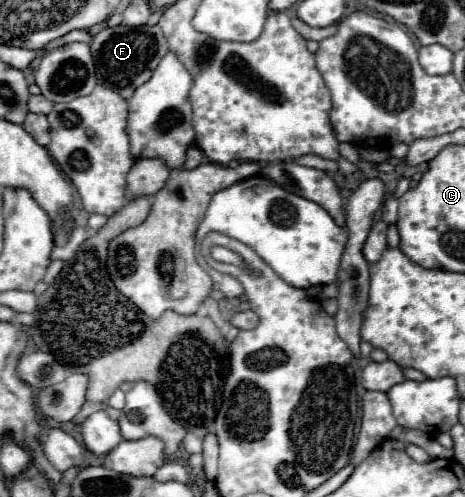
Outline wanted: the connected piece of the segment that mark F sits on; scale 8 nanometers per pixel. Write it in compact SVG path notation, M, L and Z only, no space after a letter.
M159 26L105 28L99 34L95 34L91 50L97 66L97 82L101 86L117 90L117 94L121 94L123 98L131 98L133 90L153 76L153 70L157 68L161 58L169 52L165 36L161 34Z

